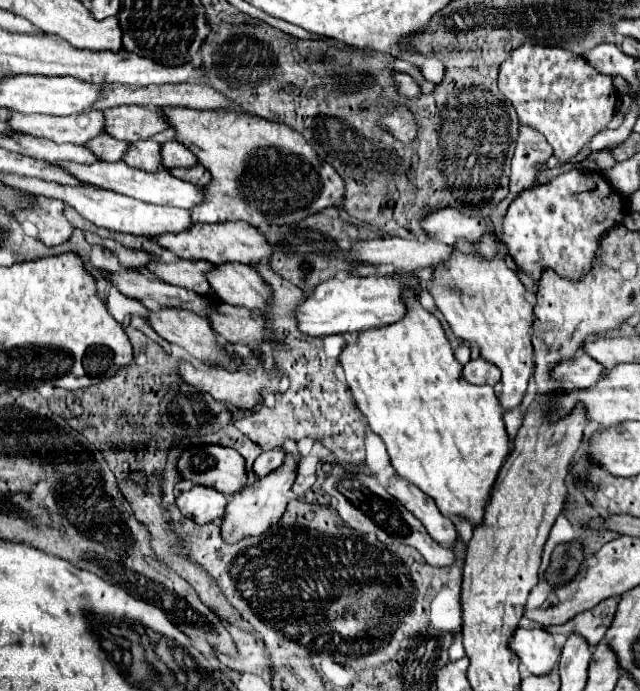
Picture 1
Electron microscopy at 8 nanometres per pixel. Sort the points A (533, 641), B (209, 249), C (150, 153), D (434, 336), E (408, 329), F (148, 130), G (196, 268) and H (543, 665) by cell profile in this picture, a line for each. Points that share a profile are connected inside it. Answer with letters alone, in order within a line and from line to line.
A H
B
C
D E
F
G

